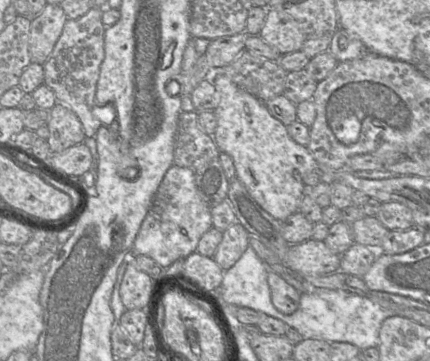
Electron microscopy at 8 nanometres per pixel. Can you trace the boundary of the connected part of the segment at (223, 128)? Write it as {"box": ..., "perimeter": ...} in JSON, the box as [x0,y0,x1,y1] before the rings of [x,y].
{"box":[212,73,318,221],"perimeter":[[[213,73],[212,83],[219,94],[219,103],[213,110],[217,127],[213,138],[220,152],[229,154],[234,162],[236,177],[246,187],[249,194],[279,221],[298,211],[305,194],[305,176],[318,168],[318,163],[306,146],[296,143],[288,134],[286,126],[274,118],[266,104],[254,95],[238,87],[226,74]]]}

